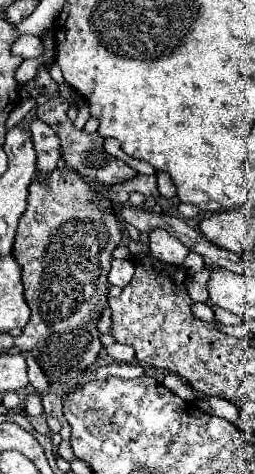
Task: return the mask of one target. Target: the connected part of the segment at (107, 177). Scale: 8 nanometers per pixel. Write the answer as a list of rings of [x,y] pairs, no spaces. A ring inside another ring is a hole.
[[[43,65],[35,77],[35,83],[45,87],[45,97],[49,97],[49,101],[45,101],[43,105],[37,107],[37,117],[41,121],[45,121],[47,125],[53,127],[53,131],[59,135],[61,139],[61,153],[63,153],[63,159],[67,161],[67,165],[71,169],[75,169],[77,173],[81,173],[83,177],[89,177],[97,183],[103,183],[103,185],[115,185],[115,183],[123,183],[123,181],[131,181],[137,171],[133,167],[129,167],[125,161],[109,155],[105,149],[103,149],[103,137],[99,133],[85,133],[85,131],[79,131],[75,129],[75,125],[69,121],[69,117],[65,115],[65,101],[63,99],[55,99],[55,93],[57,93],[57,83],[49,77],[49,71],[47,71],[47,65]]]

